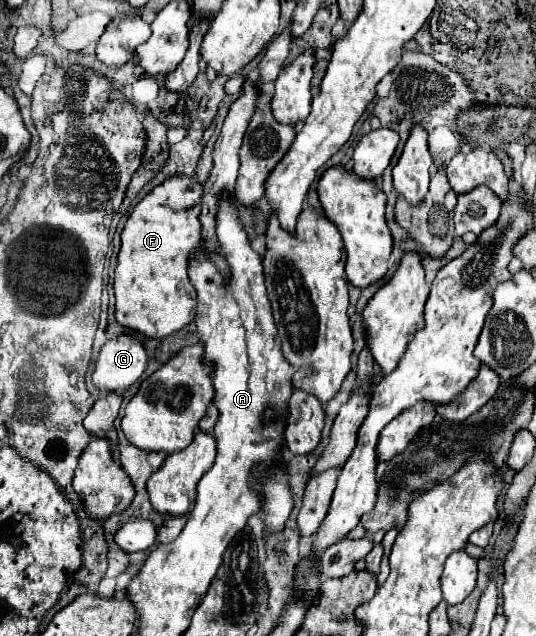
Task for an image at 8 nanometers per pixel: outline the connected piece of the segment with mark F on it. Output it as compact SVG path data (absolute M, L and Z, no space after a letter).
M174 175L168 181L156 185L132 211L122 229L122 247L118 253L118 265L114 275L116 293L116 321L122 327L142 333L144 337L164 339L166 335L186 327L194 319L196 291L188 279L188 257L198 247L200 223L198 211L202 199L202 185L194 177Z

